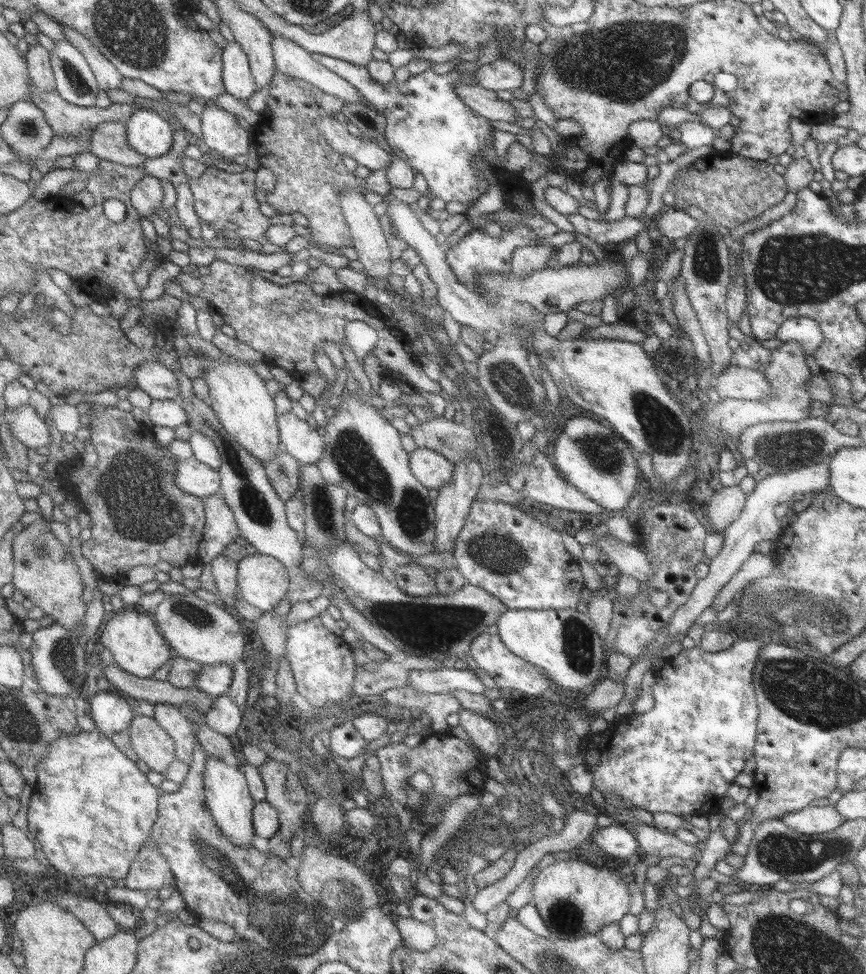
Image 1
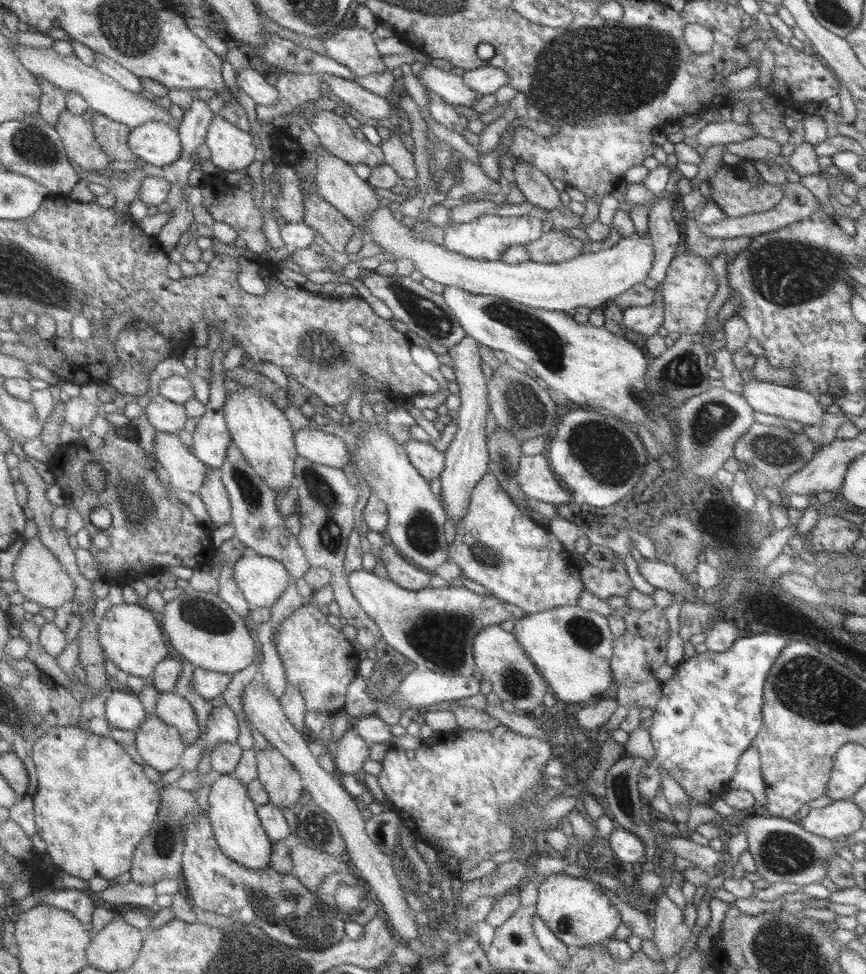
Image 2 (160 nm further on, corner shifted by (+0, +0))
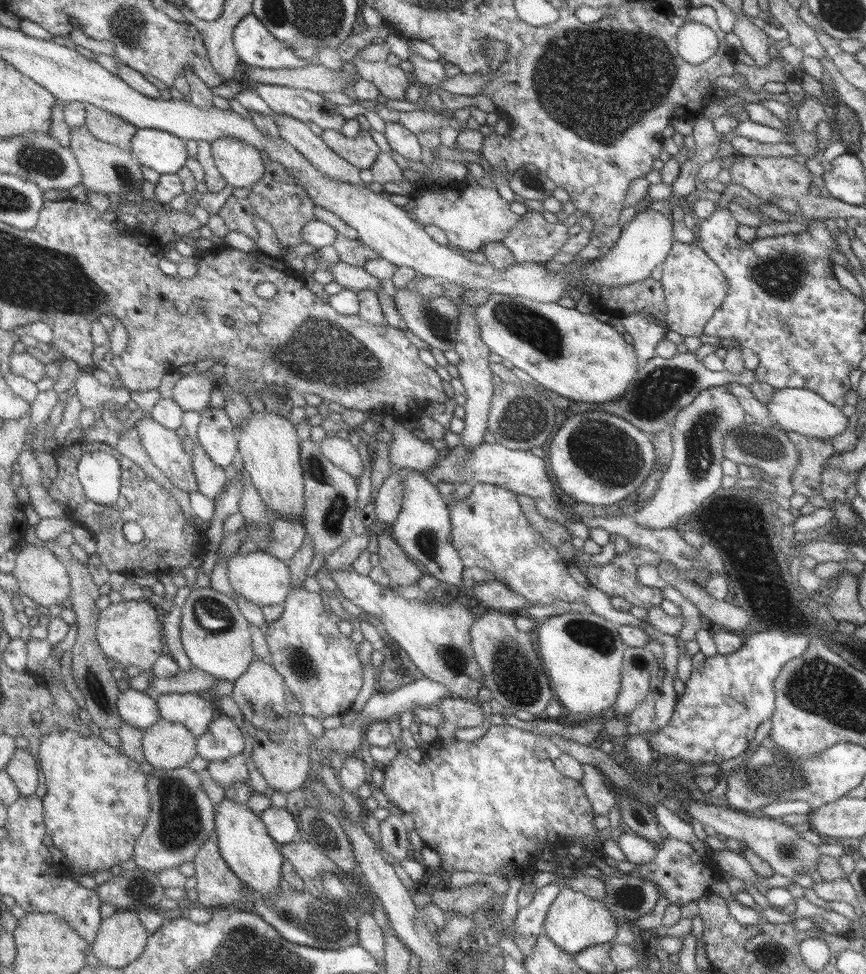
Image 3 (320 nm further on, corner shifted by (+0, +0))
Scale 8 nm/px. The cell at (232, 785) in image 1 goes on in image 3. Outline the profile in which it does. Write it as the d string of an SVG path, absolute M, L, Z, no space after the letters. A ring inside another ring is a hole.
M224 798L216 807L216 830L219 836L218 846L220 847L223 859L229 864L229 868L235 875L245 882L245 887L253 889L257 897L275 897L281 889L281 882L284 880L281 869L286 859L275 839L269 835L264 820L259 814L255 814L245 804L237 804L231 798Z

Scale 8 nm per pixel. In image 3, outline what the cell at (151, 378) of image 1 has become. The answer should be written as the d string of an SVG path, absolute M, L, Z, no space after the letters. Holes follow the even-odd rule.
M191 372L176 382L171 399L175 400L185 411L203 413L210 408L211 394L215 389L209 376Z

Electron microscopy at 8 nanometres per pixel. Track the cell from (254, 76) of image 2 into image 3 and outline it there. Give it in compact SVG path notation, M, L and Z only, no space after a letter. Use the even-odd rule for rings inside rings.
M257 84L253 87L270 110L277 114L286 114L303 122L313 122L323 131L343 131L347 122L347 118L339 112L339 106L325 100L320 92L271 84Z

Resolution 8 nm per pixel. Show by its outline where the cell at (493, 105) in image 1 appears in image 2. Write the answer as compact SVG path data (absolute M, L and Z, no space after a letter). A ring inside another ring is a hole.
M429 63L416 69L419 82L433 94L438 94L449 104L470 107L479 97L478 94L467 86L463 75L458 76L453 72L446 72Z

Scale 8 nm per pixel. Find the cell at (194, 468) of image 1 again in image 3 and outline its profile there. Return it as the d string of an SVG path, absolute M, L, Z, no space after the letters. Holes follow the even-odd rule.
M143 417L136 423L135 428L139 431L142 445L146 448L151 462L162 470L171 483L189 494L198 492L200 488L192 455L185 452L181 441L183 438L177 436L177 432L155 422L152 417Z

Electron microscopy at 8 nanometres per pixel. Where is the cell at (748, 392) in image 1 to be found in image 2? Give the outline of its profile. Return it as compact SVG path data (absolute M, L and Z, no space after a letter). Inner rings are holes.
M754 379L743 382L741 396L754 412L779 417L785 425L798 429L817 425L824 410L818 398L807 391Z

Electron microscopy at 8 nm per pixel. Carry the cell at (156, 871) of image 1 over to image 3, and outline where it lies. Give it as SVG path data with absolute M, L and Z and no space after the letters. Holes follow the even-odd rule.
M187 766L175 770L154 768L148 775L152 813L147 828L136 841L133 856L136 868L159 874L163 870L193 862L205 843L218 843L217 805L201 786L201 780L202 773L195 772Z

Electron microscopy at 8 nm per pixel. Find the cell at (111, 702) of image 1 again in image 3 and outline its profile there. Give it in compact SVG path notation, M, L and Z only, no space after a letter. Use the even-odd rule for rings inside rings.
M123 691L117 706L124 722L138 729L149 728L162 719L156 699L145 691Z

